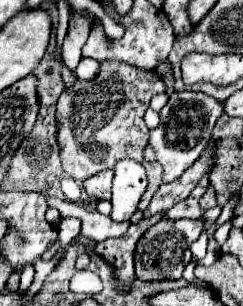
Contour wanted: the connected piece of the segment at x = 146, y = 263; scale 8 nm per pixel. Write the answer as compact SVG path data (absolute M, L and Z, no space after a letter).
M160 219L152 225L142 239L138 241L134 261L136 261L136 277L142 281L156 281L156 279L178 279L192 259L190 243L194 243L204 231L204 219Z

